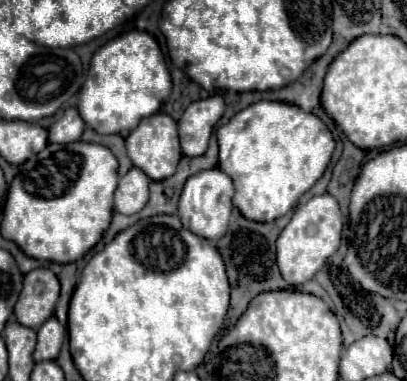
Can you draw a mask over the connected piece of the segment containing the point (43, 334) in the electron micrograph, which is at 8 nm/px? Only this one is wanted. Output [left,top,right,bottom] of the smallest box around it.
[34,317,66,361]

